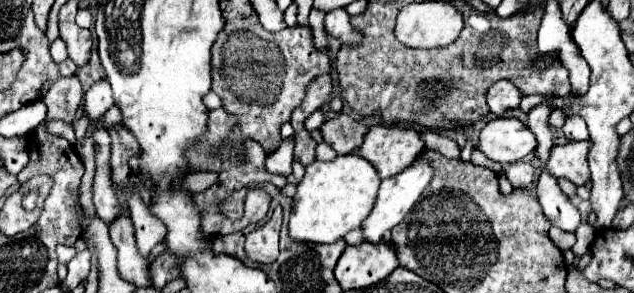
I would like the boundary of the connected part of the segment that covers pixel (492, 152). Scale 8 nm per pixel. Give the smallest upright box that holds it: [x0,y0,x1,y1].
[479,117,537,163]

